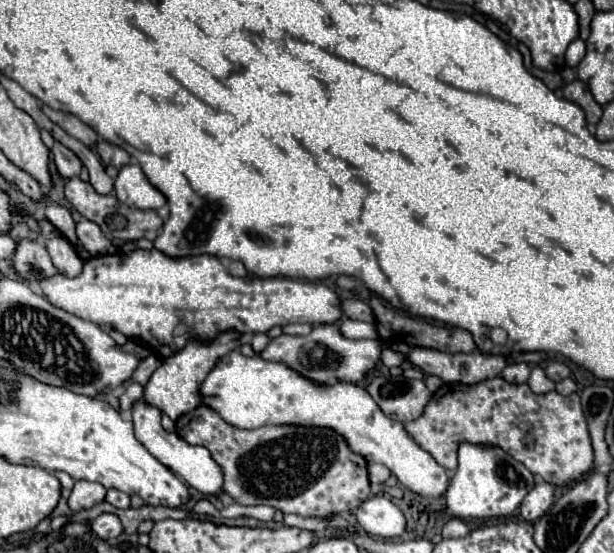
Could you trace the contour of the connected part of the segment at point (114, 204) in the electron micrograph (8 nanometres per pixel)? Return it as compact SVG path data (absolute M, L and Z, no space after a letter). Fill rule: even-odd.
M71 177L65 185L65 197L67 201L89 221L97 223L101 231L107 235L107 239L123 239L123 241L137 241L141 237L145 239L155 239L159 227L163 225L163 219L159 217L157 211L139 211L139 209L129 209L127 205L119 203L115 195L99 195L91 183L81 181L79 177Z

